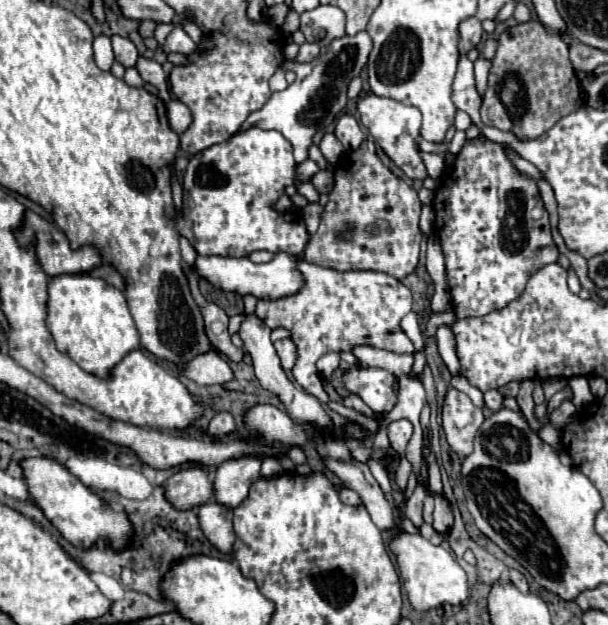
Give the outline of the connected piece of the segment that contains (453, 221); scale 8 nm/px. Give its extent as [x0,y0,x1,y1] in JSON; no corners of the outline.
[433,138,559,318]

